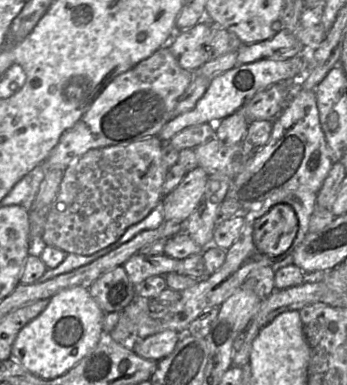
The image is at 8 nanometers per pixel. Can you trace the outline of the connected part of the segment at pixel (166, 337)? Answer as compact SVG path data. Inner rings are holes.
M166 330L144 339L132 339L127 344L140 357L159 361L173 352L181 337L176 331Z

